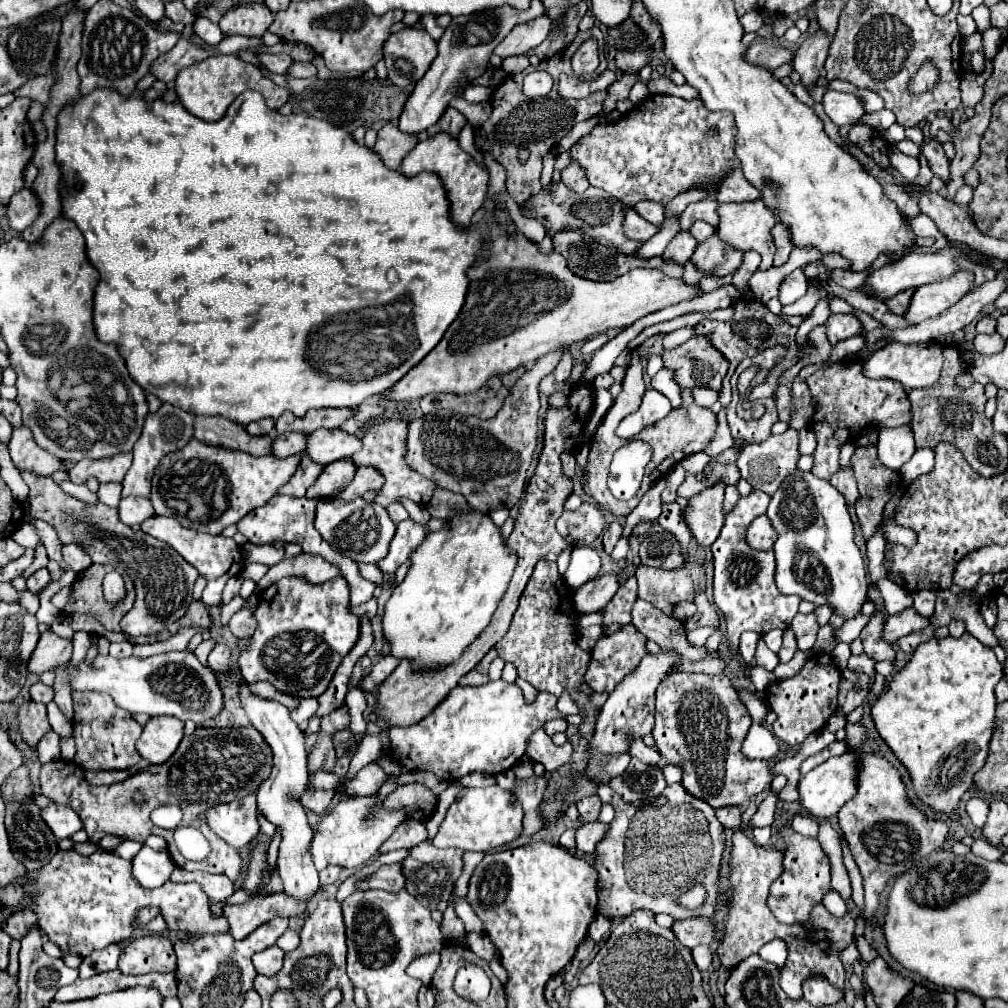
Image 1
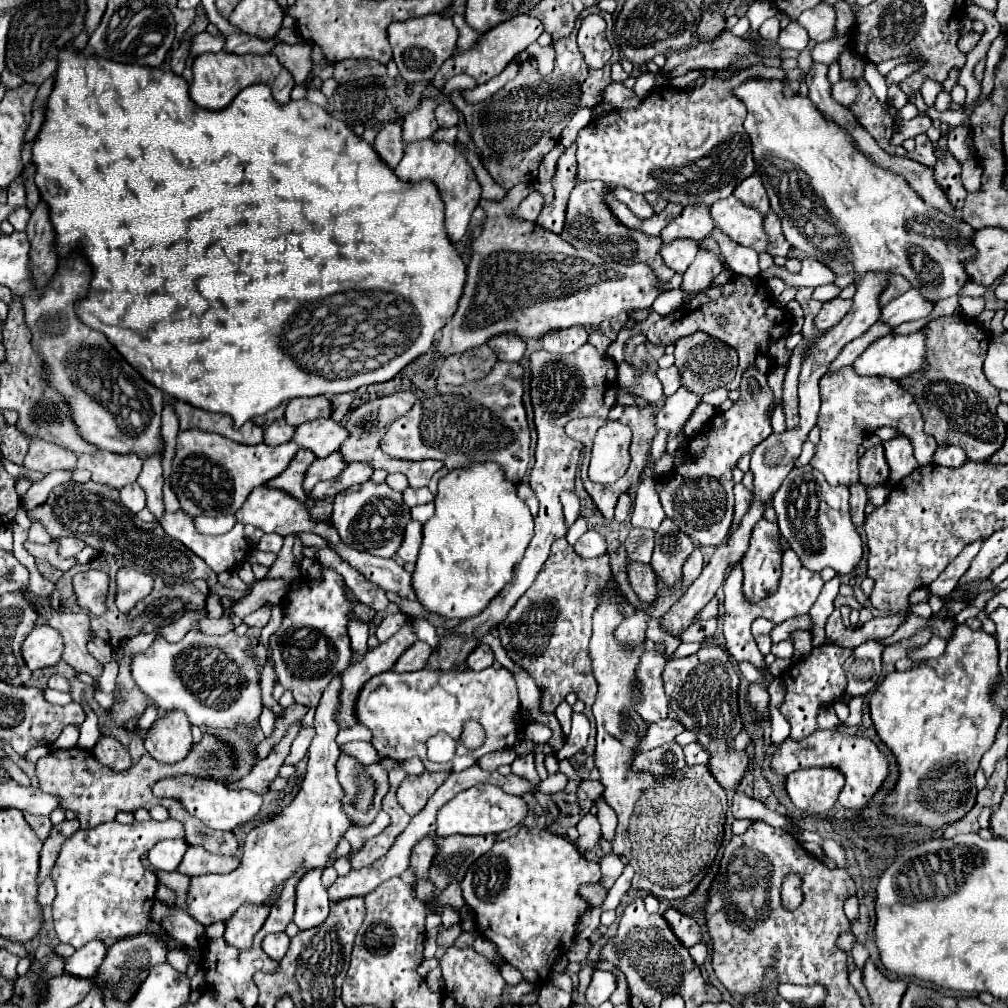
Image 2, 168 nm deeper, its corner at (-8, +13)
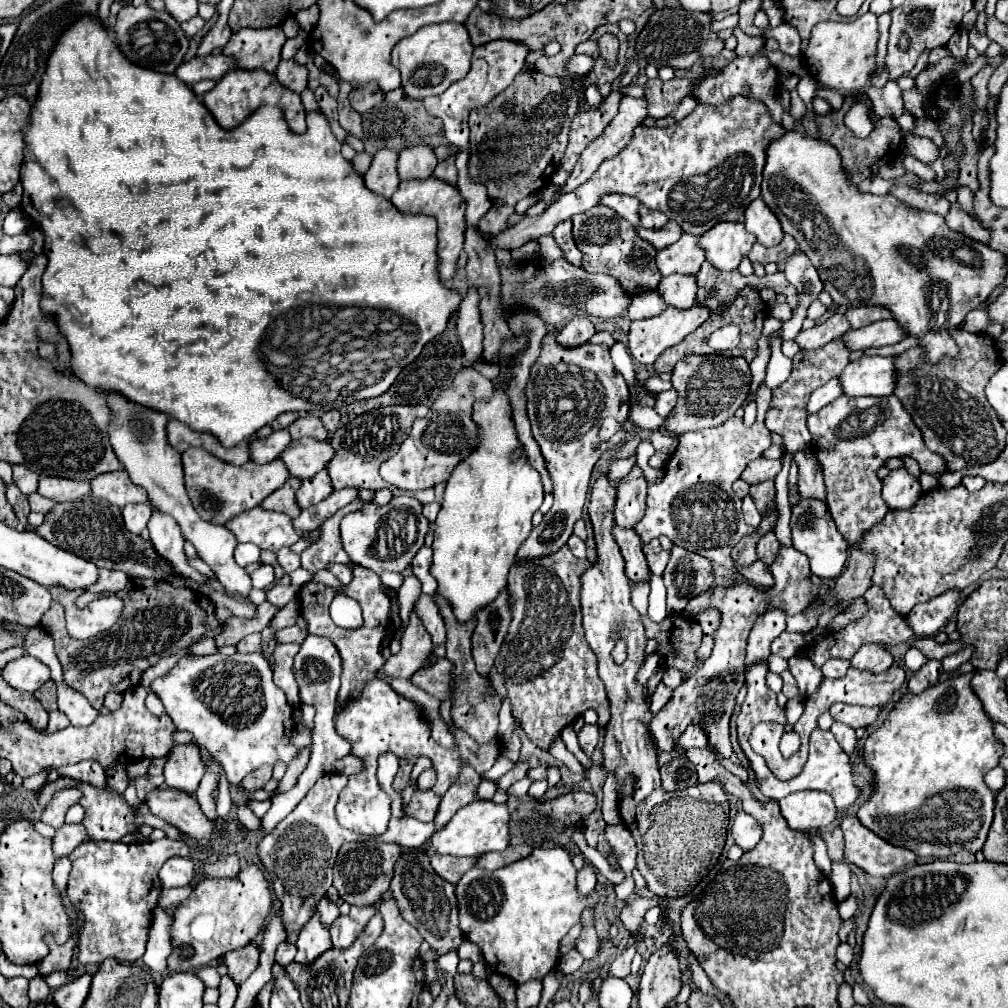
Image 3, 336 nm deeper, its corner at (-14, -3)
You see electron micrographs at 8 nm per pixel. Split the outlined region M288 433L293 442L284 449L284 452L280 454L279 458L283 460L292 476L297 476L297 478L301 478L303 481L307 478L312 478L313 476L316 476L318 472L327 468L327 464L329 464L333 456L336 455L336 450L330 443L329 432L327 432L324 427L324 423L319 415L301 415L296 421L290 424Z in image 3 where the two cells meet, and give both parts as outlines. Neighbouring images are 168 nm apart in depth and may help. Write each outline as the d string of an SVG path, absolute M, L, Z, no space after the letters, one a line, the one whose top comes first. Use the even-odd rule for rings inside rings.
M301 415L288 427L288 433L293 441L304 437L317 438L318 440L329 439L330 435L324 427L319 415Z
M304 437L291 442L279 458L283 460L292 476L304 481L327 468L334 455L336 450L330 439Z

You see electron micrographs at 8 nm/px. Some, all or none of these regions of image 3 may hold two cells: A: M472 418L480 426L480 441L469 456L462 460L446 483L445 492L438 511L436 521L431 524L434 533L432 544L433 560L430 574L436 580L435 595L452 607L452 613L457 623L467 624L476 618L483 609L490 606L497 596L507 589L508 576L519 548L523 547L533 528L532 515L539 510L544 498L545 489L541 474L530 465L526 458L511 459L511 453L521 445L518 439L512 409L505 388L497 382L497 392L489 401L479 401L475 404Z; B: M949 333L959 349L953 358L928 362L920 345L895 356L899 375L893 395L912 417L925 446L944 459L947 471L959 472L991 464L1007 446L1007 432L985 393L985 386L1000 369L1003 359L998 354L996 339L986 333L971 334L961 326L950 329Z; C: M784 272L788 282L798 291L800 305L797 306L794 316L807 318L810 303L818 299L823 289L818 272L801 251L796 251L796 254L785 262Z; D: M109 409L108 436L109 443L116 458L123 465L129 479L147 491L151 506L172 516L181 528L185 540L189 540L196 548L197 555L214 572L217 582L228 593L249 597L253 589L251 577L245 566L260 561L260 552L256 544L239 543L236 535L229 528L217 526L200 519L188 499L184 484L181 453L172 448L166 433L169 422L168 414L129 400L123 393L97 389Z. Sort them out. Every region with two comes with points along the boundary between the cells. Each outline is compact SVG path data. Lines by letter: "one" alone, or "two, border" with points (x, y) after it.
A: one
B: one
C: one
D: two, border (238, 542), (232, 552), (233, 559), (240, 566), (244, 567)

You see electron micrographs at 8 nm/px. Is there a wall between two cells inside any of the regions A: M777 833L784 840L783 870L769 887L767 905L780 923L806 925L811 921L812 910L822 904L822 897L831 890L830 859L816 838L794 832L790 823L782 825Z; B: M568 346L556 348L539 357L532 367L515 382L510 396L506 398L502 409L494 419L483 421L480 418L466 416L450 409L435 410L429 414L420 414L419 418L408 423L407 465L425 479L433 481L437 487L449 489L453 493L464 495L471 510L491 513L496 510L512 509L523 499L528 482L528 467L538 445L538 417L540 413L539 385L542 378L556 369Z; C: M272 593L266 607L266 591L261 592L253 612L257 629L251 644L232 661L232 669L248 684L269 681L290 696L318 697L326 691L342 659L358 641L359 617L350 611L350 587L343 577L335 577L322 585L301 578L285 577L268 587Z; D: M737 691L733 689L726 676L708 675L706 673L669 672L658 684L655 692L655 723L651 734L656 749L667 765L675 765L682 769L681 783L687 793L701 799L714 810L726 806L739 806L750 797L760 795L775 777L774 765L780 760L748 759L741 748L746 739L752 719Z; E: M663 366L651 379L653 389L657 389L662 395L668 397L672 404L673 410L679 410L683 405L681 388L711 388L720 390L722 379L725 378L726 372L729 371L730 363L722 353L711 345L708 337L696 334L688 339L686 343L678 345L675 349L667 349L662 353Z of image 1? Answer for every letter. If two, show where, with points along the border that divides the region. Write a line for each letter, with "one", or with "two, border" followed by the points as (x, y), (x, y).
A: one
B: one
C: one
D: one
E: two, border (665, 367), (670, 370), (673, 379), (681, 387)

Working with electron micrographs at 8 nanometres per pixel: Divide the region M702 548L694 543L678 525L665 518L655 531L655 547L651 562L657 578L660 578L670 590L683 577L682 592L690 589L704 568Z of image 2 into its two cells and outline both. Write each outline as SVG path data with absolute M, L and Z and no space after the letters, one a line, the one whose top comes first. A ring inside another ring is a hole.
M668 518L656 529L655 547L650 564L657 578L660 578L670 590L683 577L684 563L697 546L697 543Z
M697 546L692 555L687 558L686 563L684 563L682 592L685 593L687 589L690 589L691 583L694 583L702 575L705 563L702 548Z

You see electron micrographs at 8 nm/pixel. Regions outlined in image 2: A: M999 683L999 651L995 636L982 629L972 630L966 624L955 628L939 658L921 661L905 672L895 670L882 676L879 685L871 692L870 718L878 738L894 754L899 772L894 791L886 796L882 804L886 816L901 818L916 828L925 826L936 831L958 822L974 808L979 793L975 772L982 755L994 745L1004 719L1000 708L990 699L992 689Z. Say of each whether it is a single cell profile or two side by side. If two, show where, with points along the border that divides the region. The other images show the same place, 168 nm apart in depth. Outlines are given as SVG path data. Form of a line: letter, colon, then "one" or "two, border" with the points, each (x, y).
A: one

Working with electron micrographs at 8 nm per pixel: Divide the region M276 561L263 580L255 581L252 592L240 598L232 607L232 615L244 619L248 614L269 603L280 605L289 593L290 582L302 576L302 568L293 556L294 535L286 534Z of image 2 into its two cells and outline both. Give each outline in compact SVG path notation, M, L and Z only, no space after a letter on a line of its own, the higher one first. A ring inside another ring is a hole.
M286 534L280 552L276 556L276 561L269 568L268 574L264 577L266 580L275 578L284 578L290 583L292 580L302 576L302 568L298 566L293 556L294 535Z
M275 578L255 581L253 586L252 592L240 598L232 607L233 616L244 619L266 603L280 605L289 593L290 583L284 578Z

